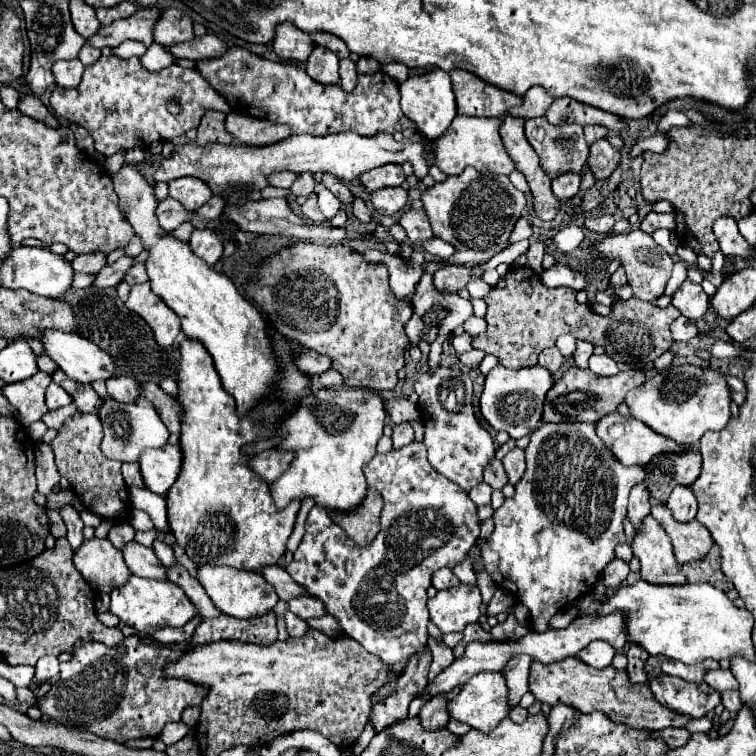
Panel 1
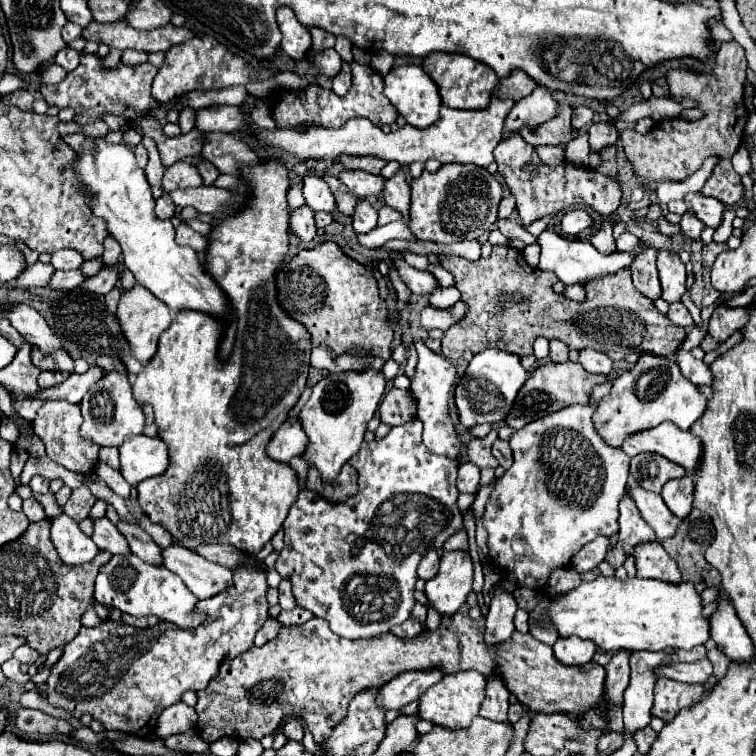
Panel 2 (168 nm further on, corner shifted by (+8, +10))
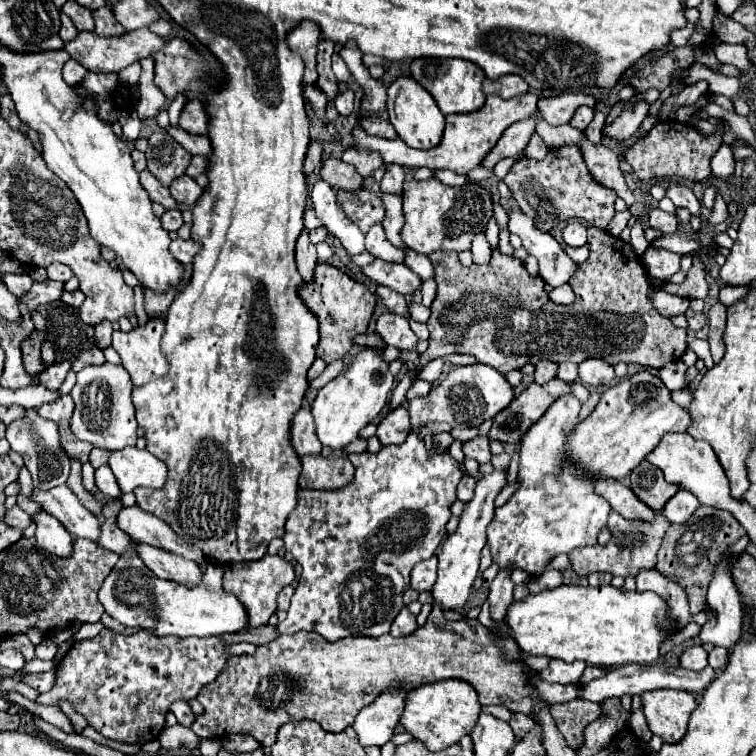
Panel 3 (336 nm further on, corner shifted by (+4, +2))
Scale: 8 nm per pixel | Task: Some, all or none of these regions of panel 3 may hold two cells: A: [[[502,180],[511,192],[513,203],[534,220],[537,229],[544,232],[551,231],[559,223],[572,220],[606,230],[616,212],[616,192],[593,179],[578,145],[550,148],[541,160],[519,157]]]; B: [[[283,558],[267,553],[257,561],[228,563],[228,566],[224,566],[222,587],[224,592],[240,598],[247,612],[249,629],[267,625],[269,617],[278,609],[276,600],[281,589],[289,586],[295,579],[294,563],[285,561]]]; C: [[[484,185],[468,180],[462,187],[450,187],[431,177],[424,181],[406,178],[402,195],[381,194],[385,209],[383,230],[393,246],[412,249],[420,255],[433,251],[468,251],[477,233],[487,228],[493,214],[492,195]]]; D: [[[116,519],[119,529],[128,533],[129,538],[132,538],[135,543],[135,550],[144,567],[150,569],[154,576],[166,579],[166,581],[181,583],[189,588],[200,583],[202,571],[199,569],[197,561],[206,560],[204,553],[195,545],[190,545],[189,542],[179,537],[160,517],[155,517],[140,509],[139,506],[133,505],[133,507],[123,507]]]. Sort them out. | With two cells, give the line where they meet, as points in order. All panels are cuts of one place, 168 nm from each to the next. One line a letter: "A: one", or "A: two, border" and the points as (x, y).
A: one
B: one
C: two, border (402, 195), (401, 210), (403, 223), (399, 236), (407, 247)
D: two, border (135, 543), (145, 542), (152, 544), (196, 562)

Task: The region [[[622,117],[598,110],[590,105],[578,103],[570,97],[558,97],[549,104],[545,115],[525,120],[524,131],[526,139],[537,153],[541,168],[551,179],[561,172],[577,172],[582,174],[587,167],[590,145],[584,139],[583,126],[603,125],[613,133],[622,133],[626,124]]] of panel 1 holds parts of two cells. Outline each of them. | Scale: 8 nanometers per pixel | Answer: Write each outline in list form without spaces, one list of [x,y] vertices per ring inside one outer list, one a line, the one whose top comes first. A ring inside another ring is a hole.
[[[558,97],[549,104],[545,110],[545,119],[551,125],[564,126],[564,124],[576,125],[603,125],[613,133],[622,133],[626,124],[622,117],[609,114],[607,111],[598,110],[590,105],[578,103],[570,97]]]
[[[545,116],[525,120],[524,131],[526,139],[537,153],[541,168],[551,179],[561,172],[577,172],[582,174],[587,167],[590,145],[584,139],[583,126],[564,124],[564,126],[551,125]]]

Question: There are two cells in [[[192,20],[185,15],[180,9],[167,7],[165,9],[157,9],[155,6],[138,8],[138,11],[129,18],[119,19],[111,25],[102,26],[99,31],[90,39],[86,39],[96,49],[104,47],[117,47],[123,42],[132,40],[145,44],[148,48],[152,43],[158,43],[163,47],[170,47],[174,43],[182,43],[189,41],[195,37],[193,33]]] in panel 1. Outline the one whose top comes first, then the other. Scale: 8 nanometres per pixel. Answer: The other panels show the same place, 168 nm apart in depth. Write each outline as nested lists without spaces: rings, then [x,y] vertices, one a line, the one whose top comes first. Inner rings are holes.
[[[155,6],[138,8],[129,18],[119,19],[111,25],[102,26],[90,39],[86,39],[96,49],[117,47],[132,40],[145,44],[148,48],[153,42],[153,26],[160,17],[160,9]]]
[[[167,7],[160,10],[160,17],[153,26],[153,42],[163,47],[189,41],[195,37],[192,20],[180,9]]]

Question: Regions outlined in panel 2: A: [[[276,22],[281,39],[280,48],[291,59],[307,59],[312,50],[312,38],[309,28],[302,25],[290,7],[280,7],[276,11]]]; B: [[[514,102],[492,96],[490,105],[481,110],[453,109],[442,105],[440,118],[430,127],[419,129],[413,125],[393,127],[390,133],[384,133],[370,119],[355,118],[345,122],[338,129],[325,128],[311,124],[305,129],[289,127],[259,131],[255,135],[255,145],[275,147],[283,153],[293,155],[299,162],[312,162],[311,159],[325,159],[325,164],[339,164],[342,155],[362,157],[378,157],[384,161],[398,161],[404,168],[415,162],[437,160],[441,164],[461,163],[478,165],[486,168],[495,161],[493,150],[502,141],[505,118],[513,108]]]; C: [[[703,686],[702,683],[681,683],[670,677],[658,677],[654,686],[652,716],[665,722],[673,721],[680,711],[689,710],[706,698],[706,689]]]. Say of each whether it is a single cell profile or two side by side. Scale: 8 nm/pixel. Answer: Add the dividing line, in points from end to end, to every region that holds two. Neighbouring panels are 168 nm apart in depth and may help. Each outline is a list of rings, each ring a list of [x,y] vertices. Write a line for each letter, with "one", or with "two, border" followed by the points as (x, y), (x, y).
A: one
B: one
C: one

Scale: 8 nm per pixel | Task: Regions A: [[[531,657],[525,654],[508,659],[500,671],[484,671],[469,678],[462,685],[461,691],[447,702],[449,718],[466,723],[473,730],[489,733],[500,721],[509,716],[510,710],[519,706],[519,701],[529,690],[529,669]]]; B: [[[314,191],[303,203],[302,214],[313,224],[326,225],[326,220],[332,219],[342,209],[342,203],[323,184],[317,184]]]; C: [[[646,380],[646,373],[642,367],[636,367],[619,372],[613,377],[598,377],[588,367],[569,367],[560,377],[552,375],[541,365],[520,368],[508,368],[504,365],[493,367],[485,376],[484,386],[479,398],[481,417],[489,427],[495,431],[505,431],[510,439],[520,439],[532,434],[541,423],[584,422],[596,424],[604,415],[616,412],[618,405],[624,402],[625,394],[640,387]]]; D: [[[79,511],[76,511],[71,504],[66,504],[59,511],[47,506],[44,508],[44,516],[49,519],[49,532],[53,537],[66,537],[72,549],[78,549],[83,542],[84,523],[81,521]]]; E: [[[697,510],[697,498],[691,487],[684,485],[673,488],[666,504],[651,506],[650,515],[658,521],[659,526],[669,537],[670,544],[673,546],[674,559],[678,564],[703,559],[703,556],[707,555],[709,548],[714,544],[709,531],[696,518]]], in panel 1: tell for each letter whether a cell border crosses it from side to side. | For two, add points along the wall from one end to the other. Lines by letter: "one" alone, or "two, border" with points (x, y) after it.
A: two, border (501, 672), (507, 689), (507, 706), (510, 709)
B: two, border (314, 193), (317, 197), (318, 209), (326, 219)
C: two, border (555, 377), (544, 395), (540, 414), (542, 422)
D: two, border (58, 511), (64, 522), (66, 536)
E: two, border (666, 504), (676, 520), (686, 522), (696, 518)

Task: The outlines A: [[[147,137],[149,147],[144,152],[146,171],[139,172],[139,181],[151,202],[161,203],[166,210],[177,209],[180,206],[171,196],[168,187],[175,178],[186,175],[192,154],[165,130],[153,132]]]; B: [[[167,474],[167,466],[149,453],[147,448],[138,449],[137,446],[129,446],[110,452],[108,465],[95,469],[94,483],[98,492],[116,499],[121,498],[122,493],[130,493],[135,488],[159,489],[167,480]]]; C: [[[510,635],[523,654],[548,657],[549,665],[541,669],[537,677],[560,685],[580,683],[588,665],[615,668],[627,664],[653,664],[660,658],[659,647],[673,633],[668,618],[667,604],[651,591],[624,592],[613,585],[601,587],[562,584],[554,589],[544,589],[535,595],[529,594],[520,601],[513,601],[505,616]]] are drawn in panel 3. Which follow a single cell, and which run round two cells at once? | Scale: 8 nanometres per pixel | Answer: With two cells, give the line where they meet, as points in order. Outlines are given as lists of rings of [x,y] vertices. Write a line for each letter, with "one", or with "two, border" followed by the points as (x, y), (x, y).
A: two, border (146, 171), (148, 170), (167, 188)
B: two, border (108, 465), (117, 486), (122, 492)
C: two, border (551, 660), (557, 658), (570, 662), (579, 659), (587, 665)

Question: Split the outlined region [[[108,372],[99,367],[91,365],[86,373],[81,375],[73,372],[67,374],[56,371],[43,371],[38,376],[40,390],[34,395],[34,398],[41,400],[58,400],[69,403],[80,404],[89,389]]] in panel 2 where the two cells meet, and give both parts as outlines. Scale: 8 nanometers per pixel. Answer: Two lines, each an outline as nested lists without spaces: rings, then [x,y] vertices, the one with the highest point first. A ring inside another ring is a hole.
[[[91,365],[86,373],[78,375],[76,372],[73,372],[69,374],[69,377],[61,385],[57,385],[57,387],[38,390],[34,398],[41,400],[63,400],[69,403],[80,404],[80,401],[85,398],[86,393],[89,393],[89,389],[92,389],[93,385],[97,381],[101,381],[107,373],[99,365]]]
[[[43,371],[38,376],[39,388],[46,390],[57,387],[57,385],[61,385],[67,377],[69,377],[69,374],[64,372]]]

